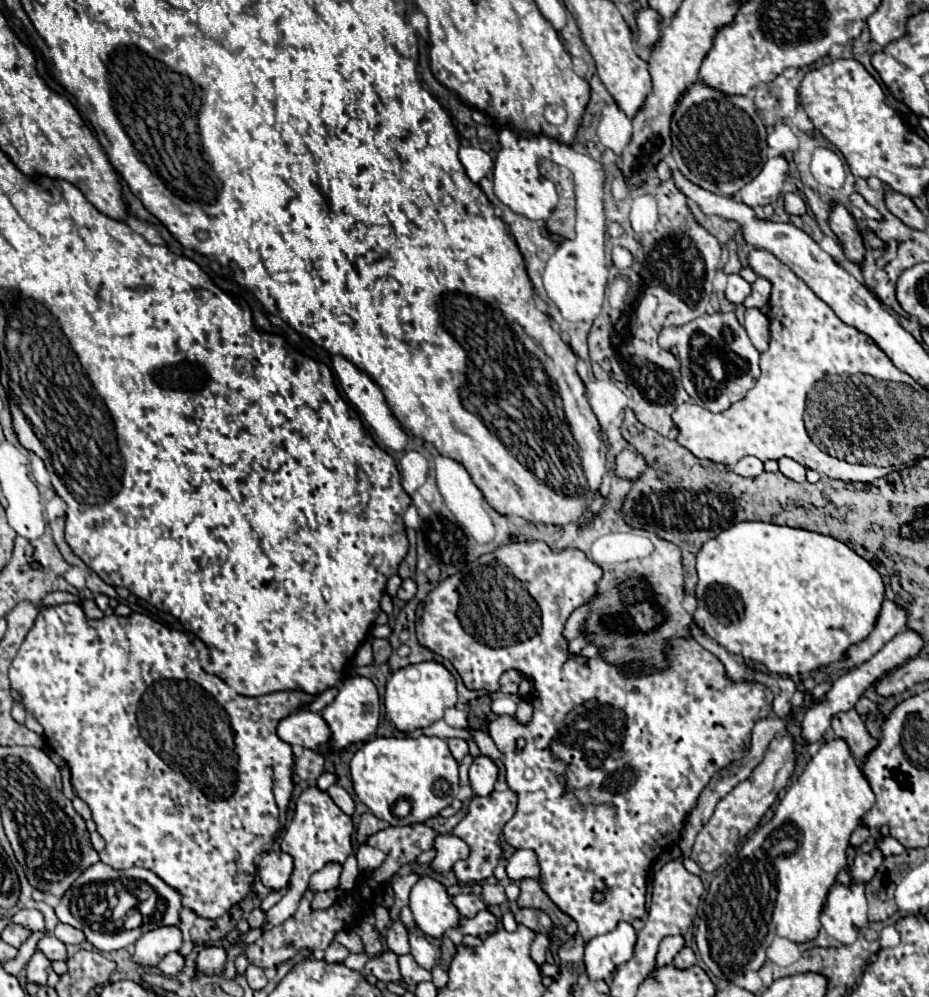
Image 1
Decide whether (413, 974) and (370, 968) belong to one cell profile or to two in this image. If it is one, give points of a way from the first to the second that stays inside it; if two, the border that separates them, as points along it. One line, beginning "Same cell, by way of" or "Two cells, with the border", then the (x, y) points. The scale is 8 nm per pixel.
Two cells, with the border (398, 956), (398, 964), (402, 980)

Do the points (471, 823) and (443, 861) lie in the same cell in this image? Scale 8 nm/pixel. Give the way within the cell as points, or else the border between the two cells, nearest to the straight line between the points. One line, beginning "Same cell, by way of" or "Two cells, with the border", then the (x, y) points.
Two cells, with the border (452, 834), (455, 834), (457, 837), (463, 839), (463, 841), (467, 843), (470, 849), (470, 853), (467, 859), (457, 861), (453, 865), (452, 869)

